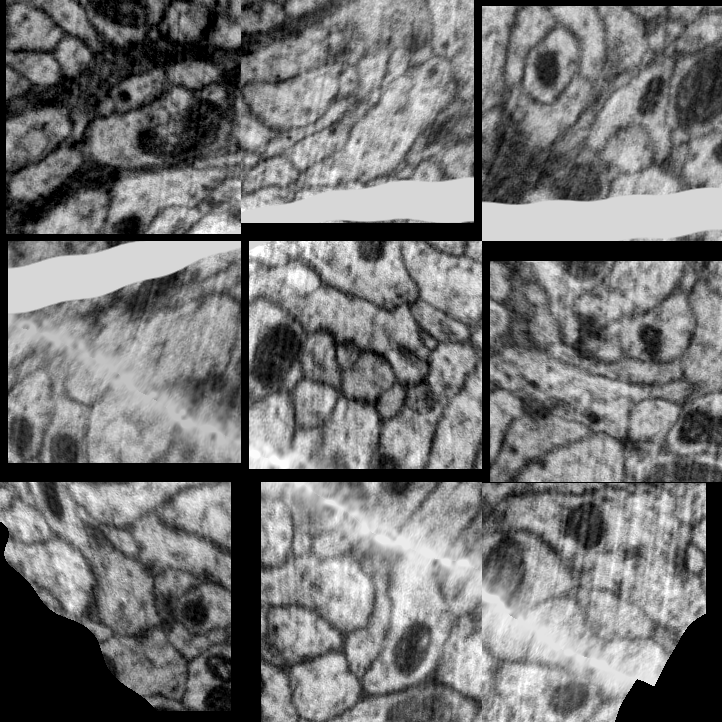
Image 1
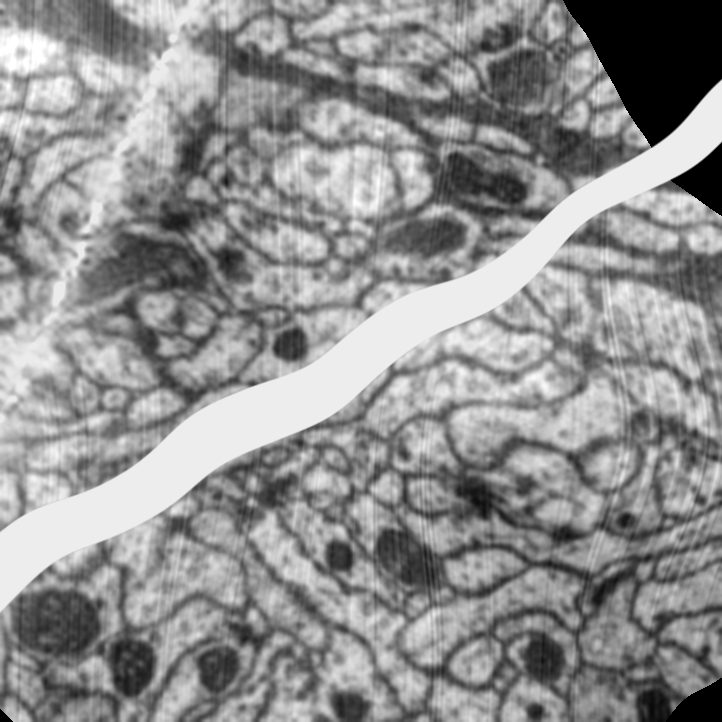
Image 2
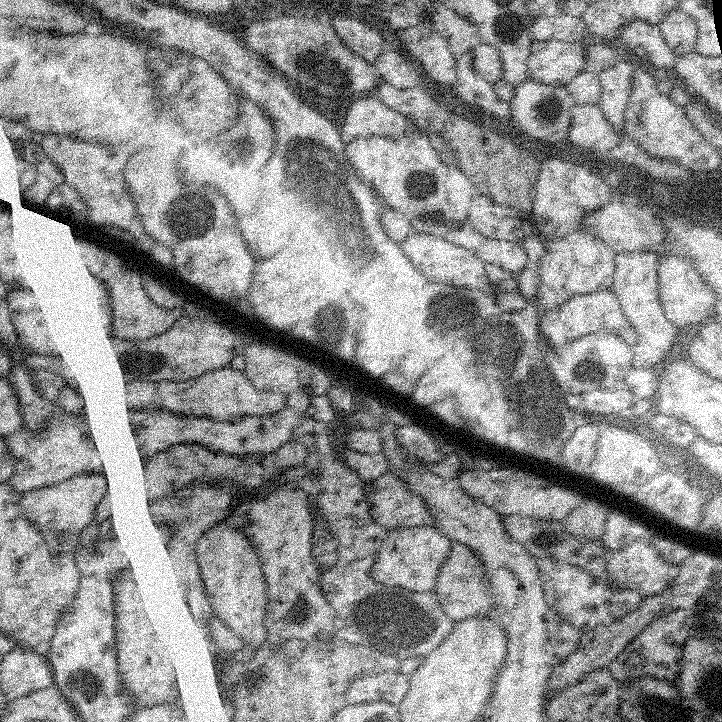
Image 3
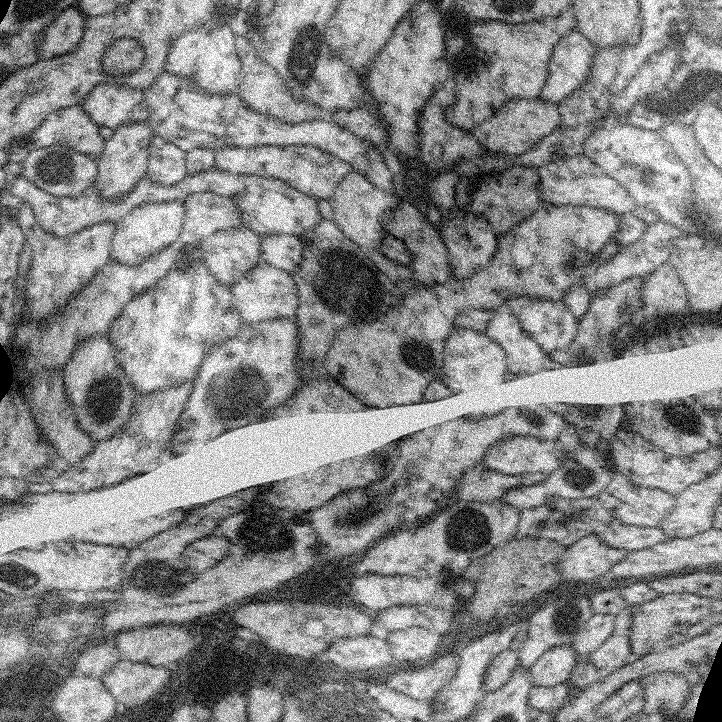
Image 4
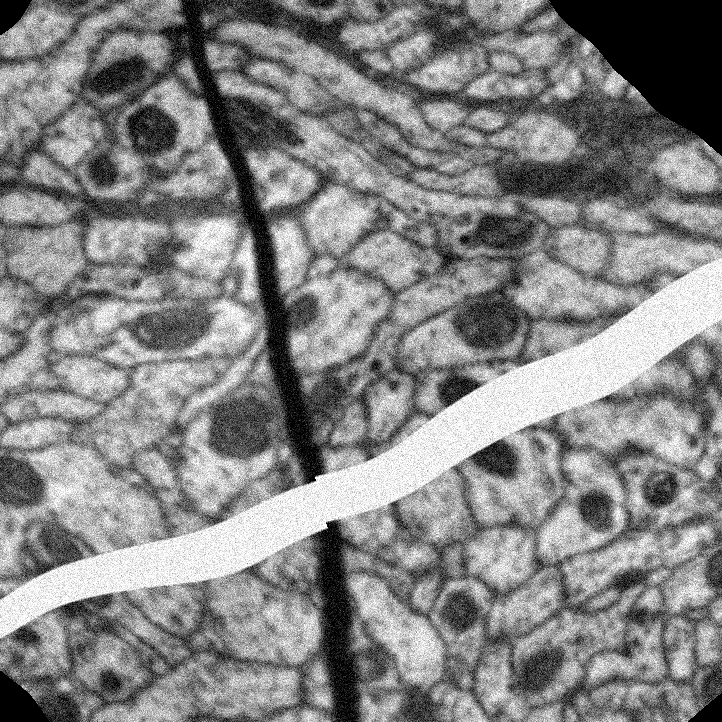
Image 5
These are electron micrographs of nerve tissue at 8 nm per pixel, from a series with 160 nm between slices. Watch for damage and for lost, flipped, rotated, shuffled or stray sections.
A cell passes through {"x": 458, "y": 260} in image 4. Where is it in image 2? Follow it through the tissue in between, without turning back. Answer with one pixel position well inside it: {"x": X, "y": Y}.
{"x": 154, "y": 407}

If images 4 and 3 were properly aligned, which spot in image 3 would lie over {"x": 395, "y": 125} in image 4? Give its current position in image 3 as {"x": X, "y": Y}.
{"x": 297, "y": 458}

